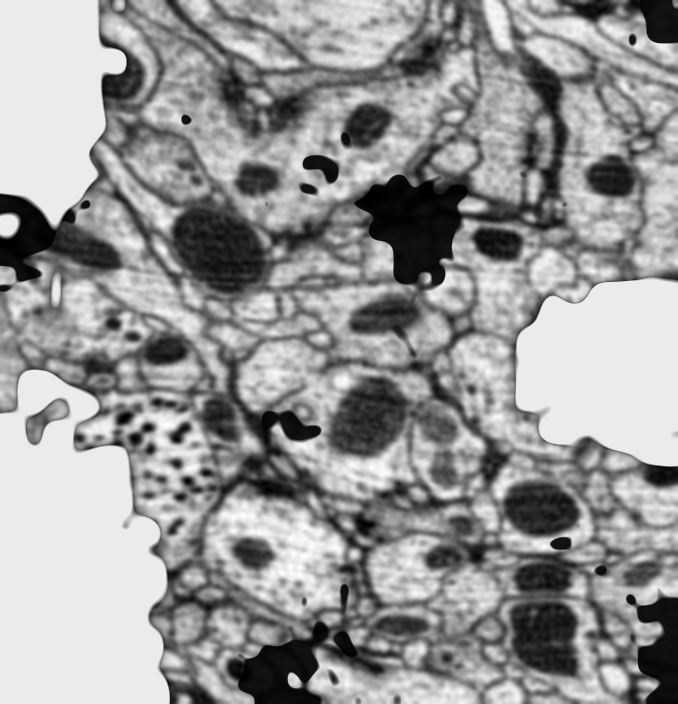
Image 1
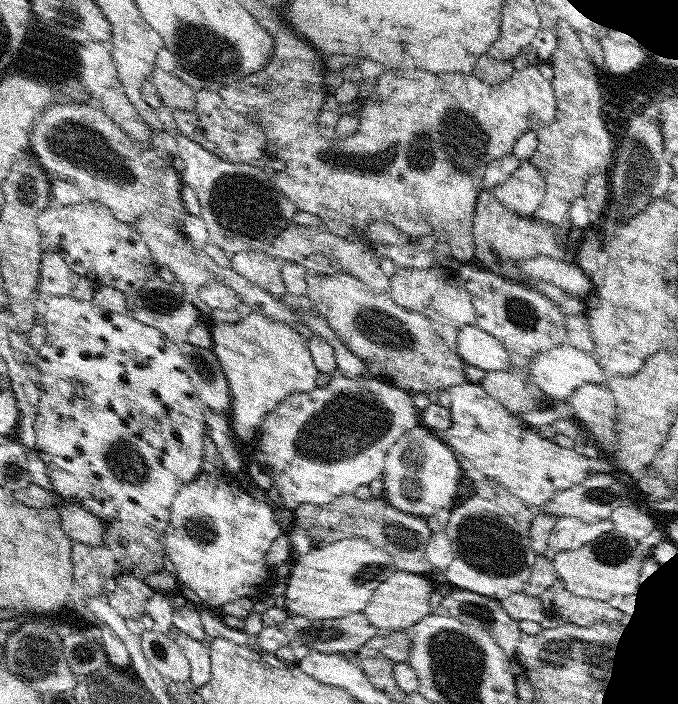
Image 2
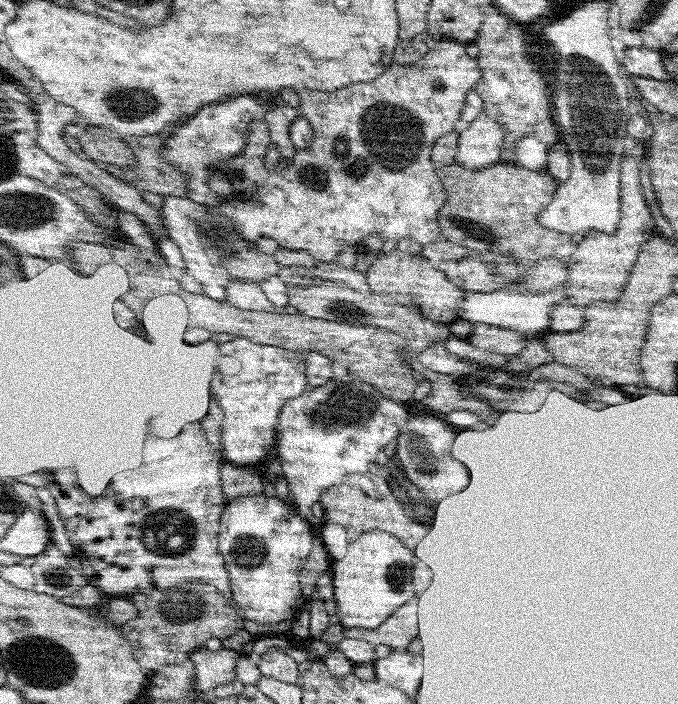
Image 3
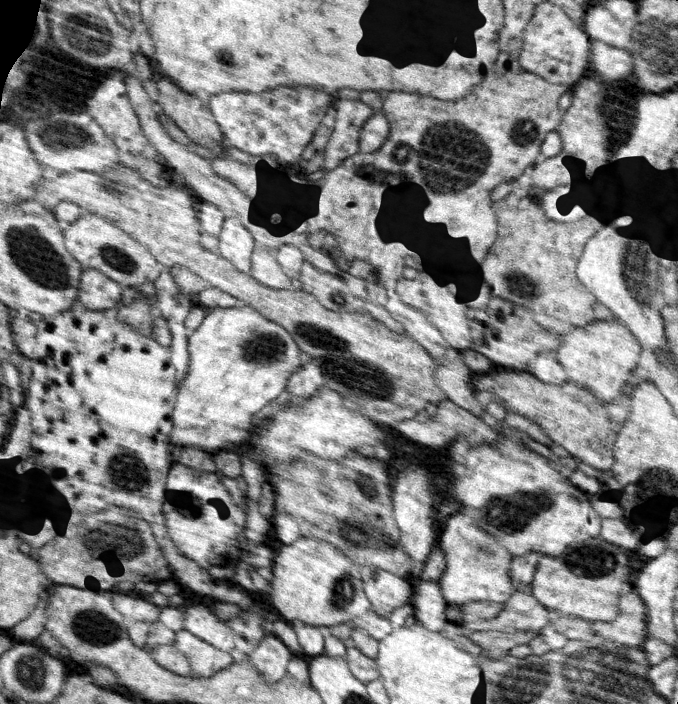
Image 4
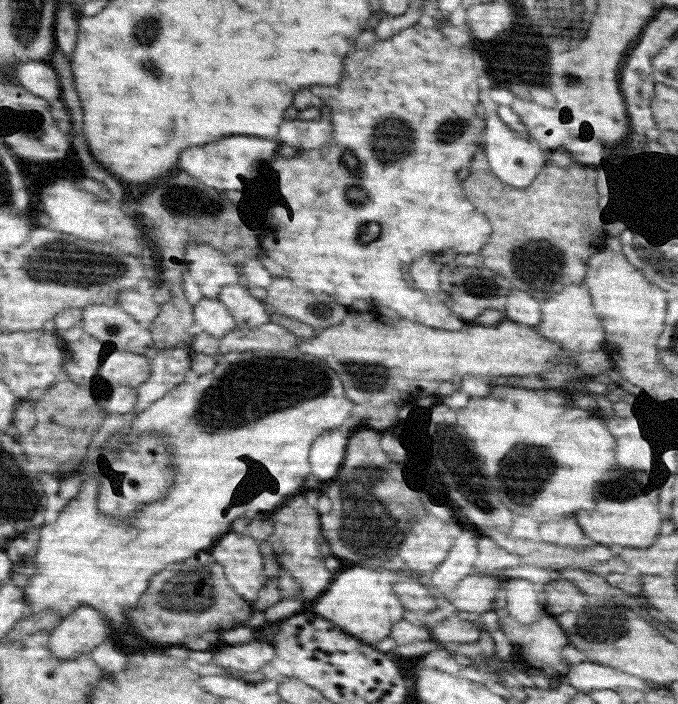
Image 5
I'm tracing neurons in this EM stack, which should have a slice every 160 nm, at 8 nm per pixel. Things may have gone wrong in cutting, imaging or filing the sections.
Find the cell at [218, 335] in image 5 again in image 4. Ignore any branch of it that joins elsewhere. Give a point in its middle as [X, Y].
[238, 245]

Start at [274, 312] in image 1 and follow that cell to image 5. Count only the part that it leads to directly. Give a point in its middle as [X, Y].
[248, 312]

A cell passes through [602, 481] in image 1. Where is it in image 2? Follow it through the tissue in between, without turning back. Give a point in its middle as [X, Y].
[543, 575]

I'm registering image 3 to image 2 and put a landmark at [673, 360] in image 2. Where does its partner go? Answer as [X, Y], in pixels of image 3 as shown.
[657, 265]

